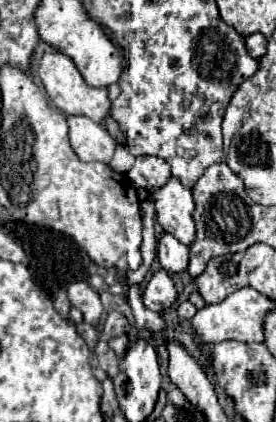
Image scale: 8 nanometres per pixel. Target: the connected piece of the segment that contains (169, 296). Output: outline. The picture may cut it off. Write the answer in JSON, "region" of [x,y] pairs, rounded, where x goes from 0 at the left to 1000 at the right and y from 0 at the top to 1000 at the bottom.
{"region":[[[598,640],[562,645],[518,692],[518,720],[554,739],[591,739],[634,716],[634,706],[641,706],[641,687],[620,654]]]}

